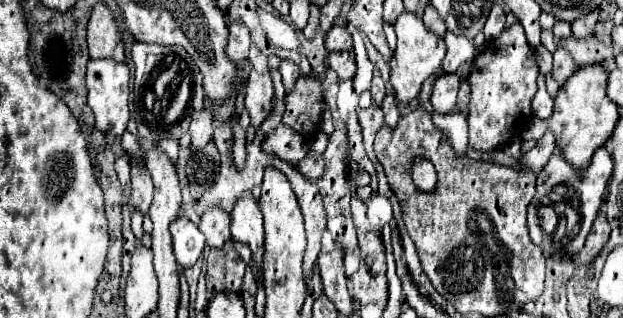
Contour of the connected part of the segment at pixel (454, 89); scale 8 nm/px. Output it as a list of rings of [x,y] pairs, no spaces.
[[[465,62],[459,66],[457,73],[447,74],[444,77],[438,77],[436,79],[434,91],[432,91],[432,97],[430,97],[430,103],[432,103],[432,107],[438,113],[446,115],[446,113],[454,111],[461,77],[469,75],[470,69],[472,69],[472,62]]]

